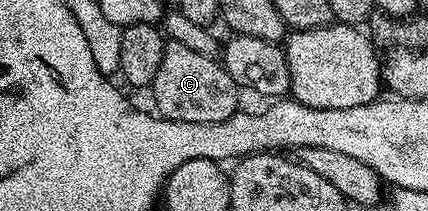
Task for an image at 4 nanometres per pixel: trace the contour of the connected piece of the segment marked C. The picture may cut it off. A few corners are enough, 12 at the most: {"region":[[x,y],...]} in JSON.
{"region":[[167,42],[152,84],[163,119],[211,123],[239,110],[217,58]]}

